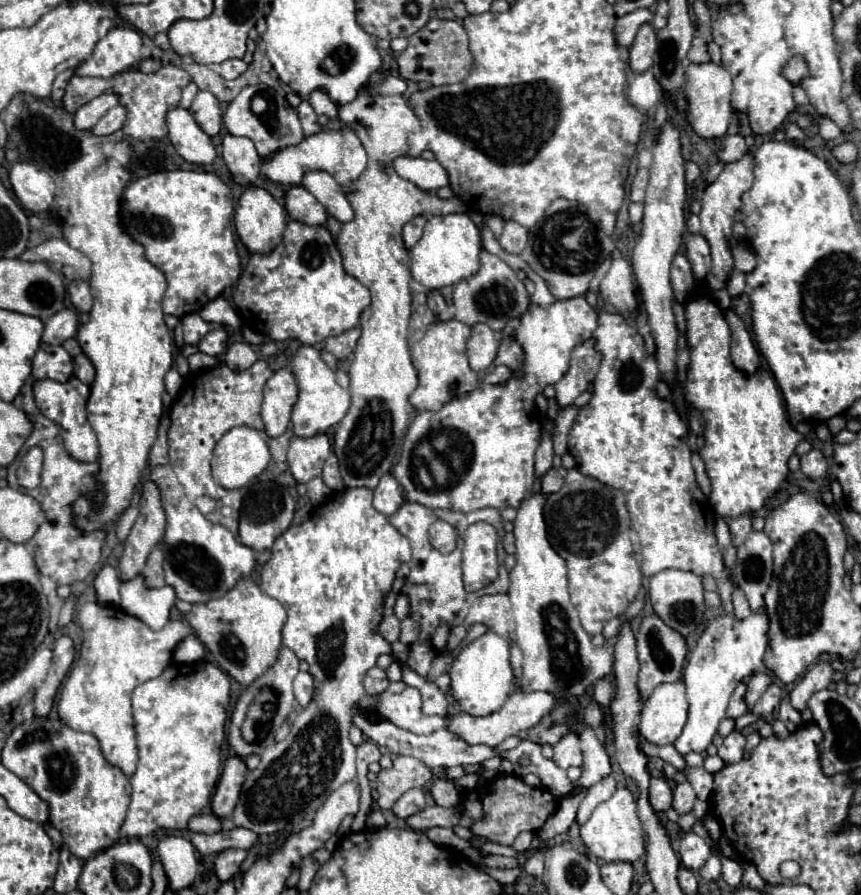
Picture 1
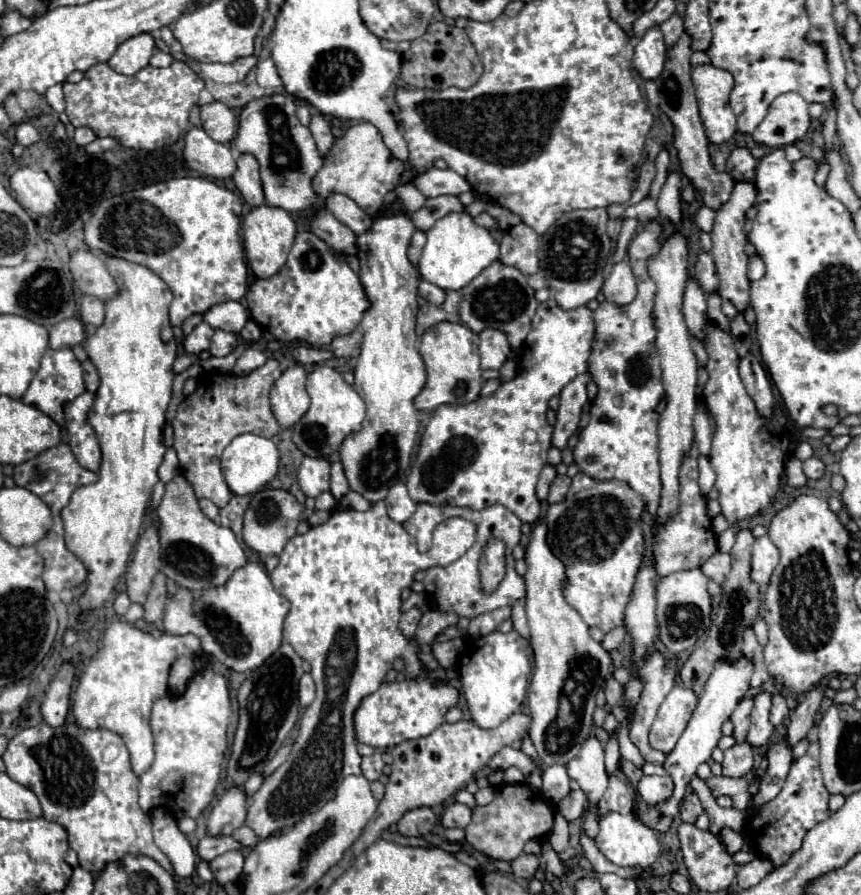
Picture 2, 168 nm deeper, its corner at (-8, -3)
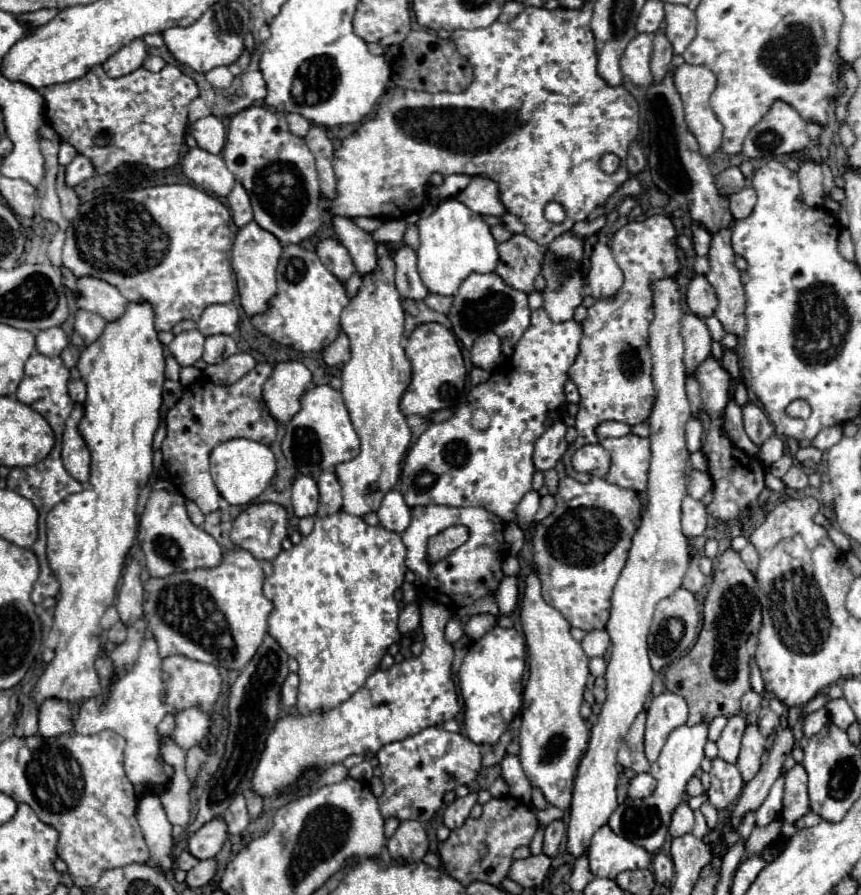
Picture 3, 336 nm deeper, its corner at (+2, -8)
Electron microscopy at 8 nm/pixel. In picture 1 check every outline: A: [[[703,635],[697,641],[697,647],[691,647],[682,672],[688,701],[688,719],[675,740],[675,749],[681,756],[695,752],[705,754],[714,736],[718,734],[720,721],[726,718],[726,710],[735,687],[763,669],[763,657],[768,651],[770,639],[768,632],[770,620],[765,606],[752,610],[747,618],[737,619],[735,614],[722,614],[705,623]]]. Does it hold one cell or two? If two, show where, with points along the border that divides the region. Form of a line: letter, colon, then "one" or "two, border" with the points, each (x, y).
A: one

